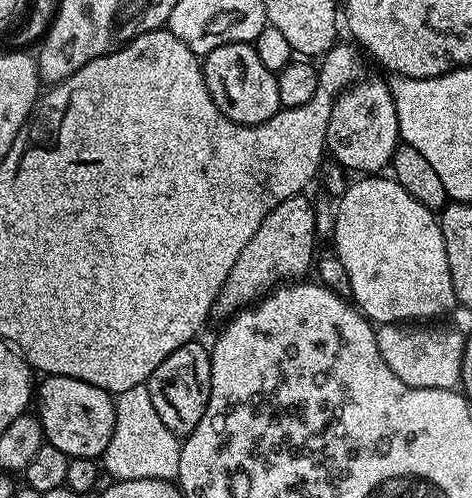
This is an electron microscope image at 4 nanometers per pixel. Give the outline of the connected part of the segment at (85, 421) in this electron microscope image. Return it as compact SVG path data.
M47 375L41 380L43 383L36 387L36 414L45 442L56 445L71 459L97 460L106 451L108 441L112 437L114 428L114 399L109 391L100 389L96 385L88 385L88 381L80 381L76 377L63 375Z

